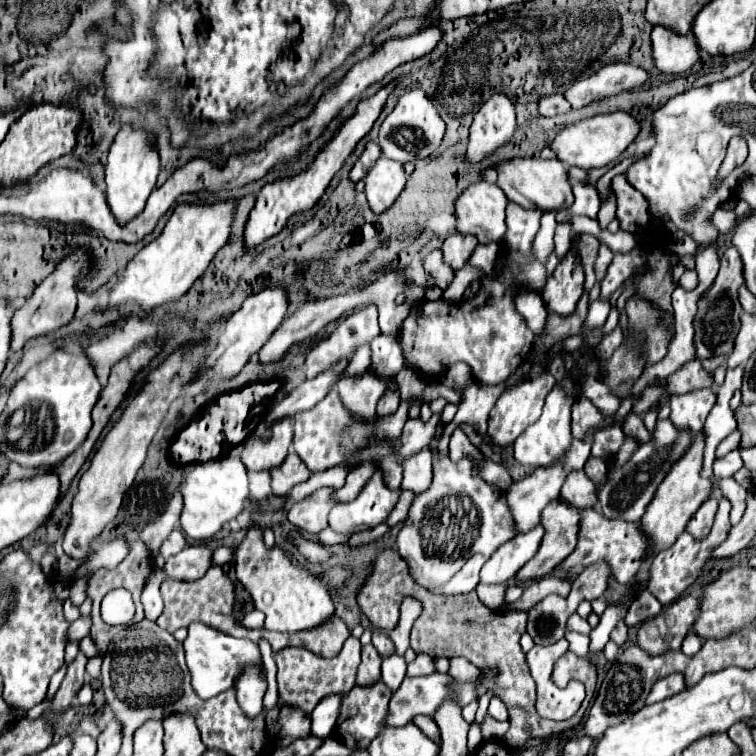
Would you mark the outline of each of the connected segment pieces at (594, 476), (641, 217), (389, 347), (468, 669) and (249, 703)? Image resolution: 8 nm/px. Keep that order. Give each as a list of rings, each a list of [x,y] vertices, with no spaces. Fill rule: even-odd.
[[[589,458],[584,466],[584,471],[590,479],[596,483],[596,490],[601,488],[602,483],[606,481],[608,468],[601,458]]]
[[[625,175],[613,177],[611,189],[617,197],[617,219],[621,223],[621,229],[631,233],[643,231],[649,223],[647,199],[629,185]]]
[[[379,335],[379,339],[373,339],[369,369],[377,373],[377,377],[399,373],[403,369],[403,363],[405,359],[401,359],[401,347],[397,343],[397,337]]]
[[[453,657],[453,659],[449,659],[449,663],[451,663],[449,675],[453,675],[453,679],[465,681],[465,679],[475,679],[477,677],[477,667],[469,659]]]
[[[249,667],[245,675],[237,681],[237,703],[243,709],[247,719],[257,719],[261,715],[261,701],[267,691],[265,679],[257,675],[257,667]]]

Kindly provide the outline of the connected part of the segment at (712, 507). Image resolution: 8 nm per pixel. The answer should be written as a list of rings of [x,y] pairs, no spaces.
[[[715,493],[713,497],[709,497],[699,509],[697,513],[691,517],[691,521],[687,523],[687,533],[691,533],[697,541],[705,539],[711,531],[713,519],[715,519],[715,511],[717,511],[717,499],[721,499],[721,493]]]

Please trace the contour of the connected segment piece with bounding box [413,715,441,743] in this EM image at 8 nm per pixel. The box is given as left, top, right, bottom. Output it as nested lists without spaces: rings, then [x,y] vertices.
[[[417,715],[415,719],[413,719],[413,723],[425,733],[425,735],[429,735],[435,743],[439,743],[441,739],[439,739],[439,727],[437,727],[437,723],[433,721],[433,717],[425,717],[425,715]]]

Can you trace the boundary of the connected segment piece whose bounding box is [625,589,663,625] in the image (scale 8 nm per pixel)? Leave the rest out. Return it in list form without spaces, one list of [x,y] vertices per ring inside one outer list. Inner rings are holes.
[[[645,589],[635,601],[633,601],[633,607],[629,609],[629,615],[625,617],[625,623],[627,625],[637,625],[637,623],[643,623],[655,615],[659,615],[661,611],[661,603]]]

